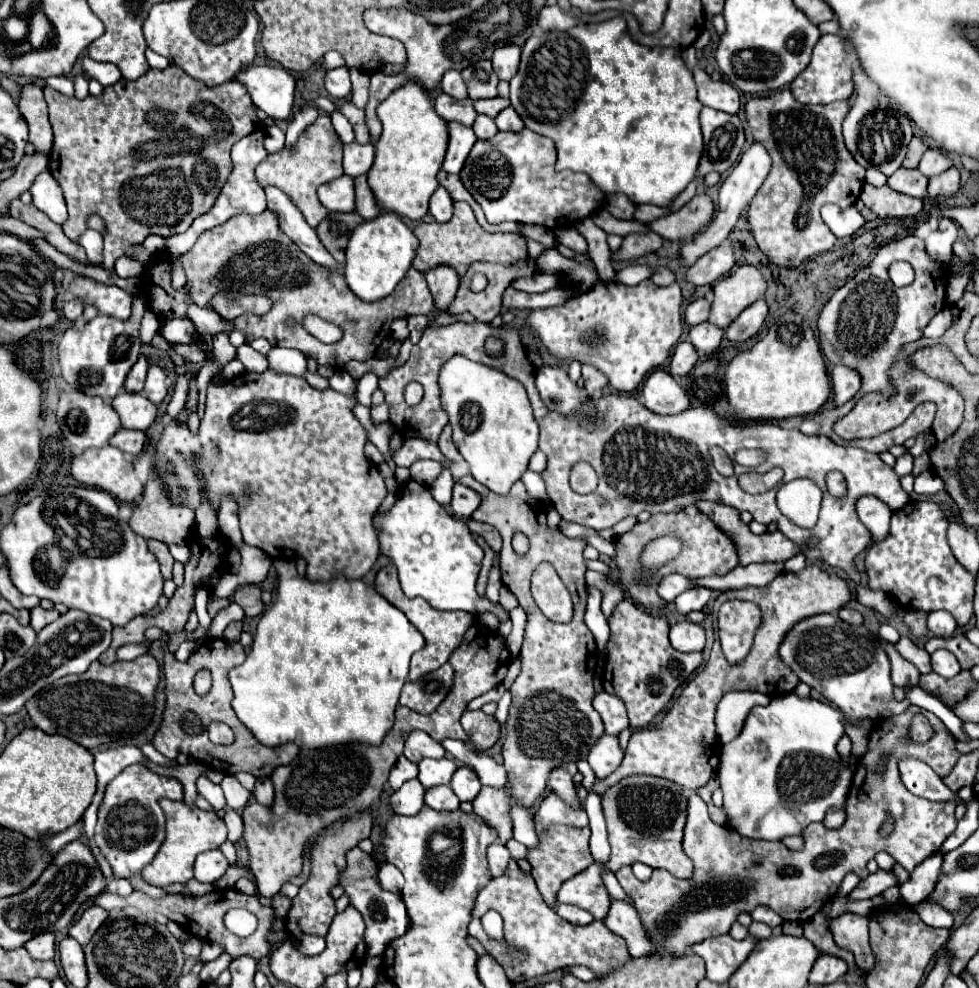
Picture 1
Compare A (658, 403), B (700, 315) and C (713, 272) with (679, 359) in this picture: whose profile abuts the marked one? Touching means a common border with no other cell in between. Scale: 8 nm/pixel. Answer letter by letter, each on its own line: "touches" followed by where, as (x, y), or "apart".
A: touches (670, 373)
B: apart
C: apart

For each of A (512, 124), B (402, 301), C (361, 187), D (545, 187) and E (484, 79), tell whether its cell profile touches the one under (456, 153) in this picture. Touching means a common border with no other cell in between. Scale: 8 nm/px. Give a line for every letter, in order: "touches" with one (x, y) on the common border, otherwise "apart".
A: apart
B: apart
C: apart
D: touches (467, 156)
E: apart

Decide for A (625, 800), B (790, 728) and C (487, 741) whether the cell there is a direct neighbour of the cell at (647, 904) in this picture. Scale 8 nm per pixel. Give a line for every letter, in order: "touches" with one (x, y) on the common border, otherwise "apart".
A: touches (683, 849)
B: touches (749, 838)
C: apart

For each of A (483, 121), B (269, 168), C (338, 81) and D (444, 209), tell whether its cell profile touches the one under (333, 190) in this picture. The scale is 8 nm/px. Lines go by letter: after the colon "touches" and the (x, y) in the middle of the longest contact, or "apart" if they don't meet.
A: apart
B: touches (317, 194)
C: apart
D: apart

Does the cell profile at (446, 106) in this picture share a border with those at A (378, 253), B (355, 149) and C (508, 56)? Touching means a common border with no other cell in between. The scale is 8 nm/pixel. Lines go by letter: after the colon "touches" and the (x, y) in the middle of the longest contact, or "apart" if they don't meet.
A: apart
B: apart
C: apart

